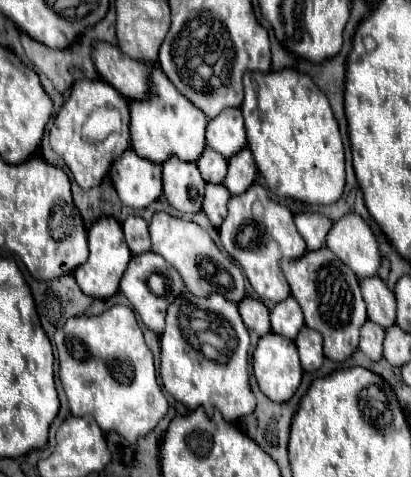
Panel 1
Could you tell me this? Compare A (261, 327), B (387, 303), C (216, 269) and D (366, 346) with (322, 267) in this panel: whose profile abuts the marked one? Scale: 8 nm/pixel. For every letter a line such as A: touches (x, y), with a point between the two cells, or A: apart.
A: apart
B: touches (363, 299)
C: apart
D: touches (359, 332)

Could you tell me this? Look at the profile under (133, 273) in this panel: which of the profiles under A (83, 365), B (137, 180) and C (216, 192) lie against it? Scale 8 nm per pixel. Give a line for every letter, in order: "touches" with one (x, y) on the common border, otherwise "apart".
A: touches (135, 313)
B: apart
C: apart

